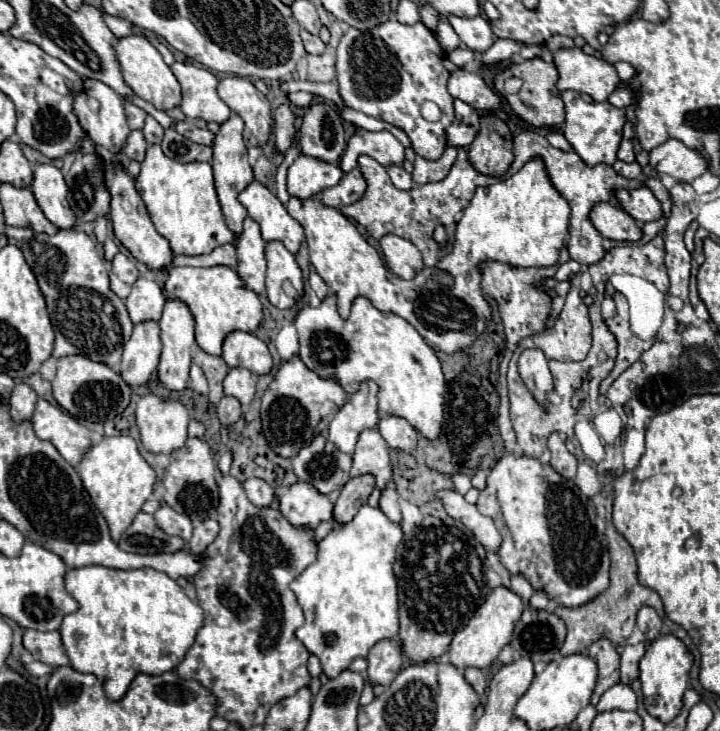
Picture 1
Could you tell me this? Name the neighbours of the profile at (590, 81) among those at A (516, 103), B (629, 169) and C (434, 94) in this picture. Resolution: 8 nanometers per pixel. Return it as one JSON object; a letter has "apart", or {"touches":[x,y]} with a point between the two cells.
{"A":{"touches":[557,77]},"B":"apart","C":"apart"}

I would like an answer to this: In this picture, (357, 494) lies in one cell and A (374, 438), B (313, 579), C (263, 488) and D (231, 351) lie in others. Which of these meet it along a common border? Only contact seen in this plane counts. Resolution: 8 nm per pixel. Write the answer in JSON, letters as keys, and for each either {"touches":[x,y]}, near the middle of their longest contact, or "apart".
{"A":{"touches":[367,473]},"B":{"touches":[353,515]},"C":"apart","D":"apart"}

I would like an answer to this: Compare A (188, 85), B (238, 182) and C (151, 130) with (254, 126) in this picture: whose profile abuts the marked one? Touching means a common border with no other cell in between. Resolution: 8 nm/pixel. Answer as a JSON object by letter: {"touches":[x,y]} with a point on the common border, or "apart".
{"A":{"touches":[221,98]},"B":{"touches":[243,128]},"C":"apart"}

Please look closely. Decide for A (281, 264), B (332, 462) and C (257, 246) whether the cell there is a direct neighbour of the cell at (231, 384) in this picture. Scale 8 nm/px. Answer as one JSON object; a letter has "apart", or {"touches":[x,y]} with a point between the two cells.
{"A":"apart","B":"apart","C":"apart"}

